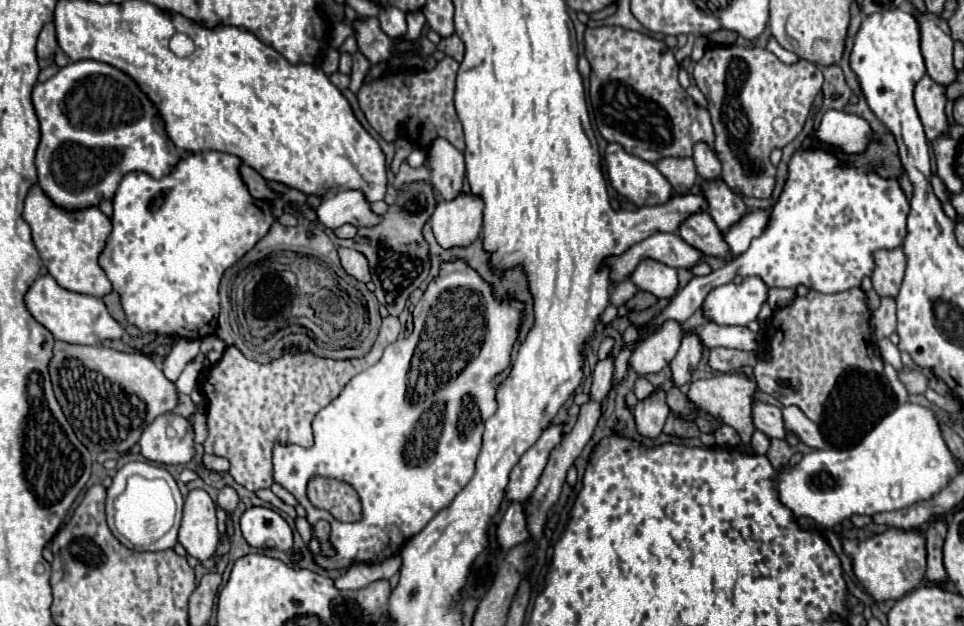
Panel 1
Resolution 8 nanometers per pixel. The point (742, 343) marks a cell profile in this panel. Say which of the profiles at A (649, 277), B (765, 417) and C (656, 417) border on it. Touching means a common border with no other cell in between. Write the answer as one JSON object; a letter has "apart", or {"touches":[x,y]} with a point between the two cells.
{"A":"apart","B":"apart","C":"apart"}

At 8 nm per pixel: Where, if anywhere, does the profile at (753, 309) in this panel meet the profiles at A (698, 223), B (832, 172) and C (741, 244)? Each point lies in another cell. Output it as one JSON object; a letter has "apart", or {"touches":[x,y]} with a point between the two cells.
{"A":"apart","B":{"touches":[712,289]},"C":"apart"}

